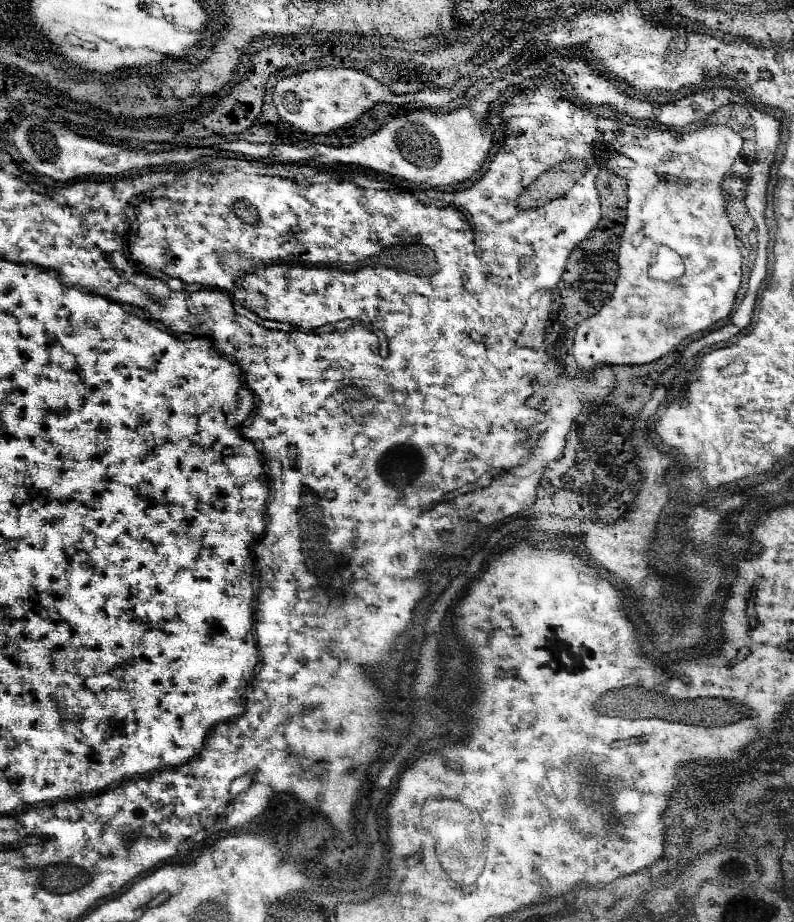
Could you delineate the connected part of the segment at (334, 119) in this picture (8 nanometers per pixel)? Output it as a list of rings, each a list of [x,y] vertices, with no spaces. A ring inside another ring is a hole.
[[[327,66],[297,72],[293,76],[277,80],[273,88],[273,102],[279,110],[281,120],[301,128],[307,134],[329,134],[331,130],[355,122],[365,110],[373,108],[377,102],[405,104],[405,96],[395,96],[393,92],[389,92],[387,84],[357,68]]]

